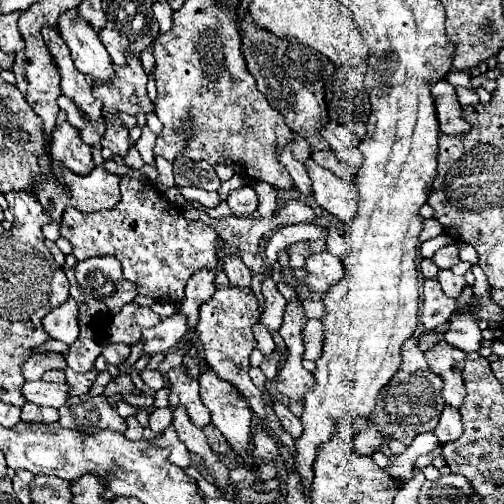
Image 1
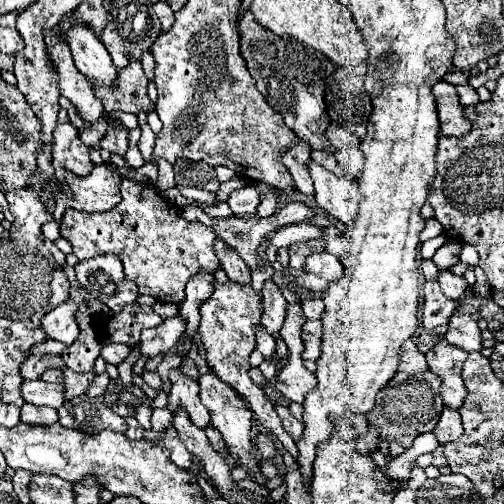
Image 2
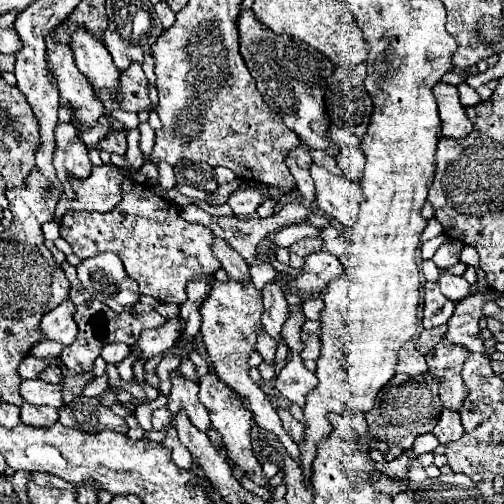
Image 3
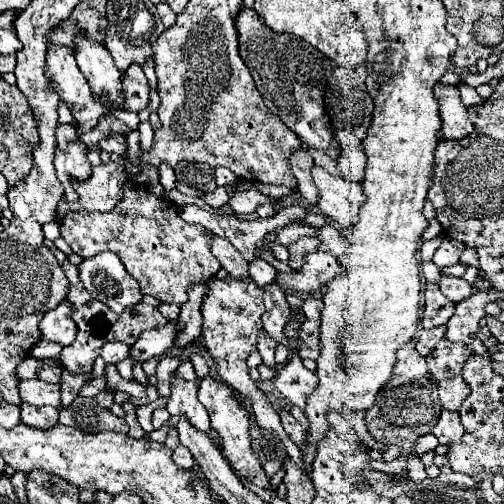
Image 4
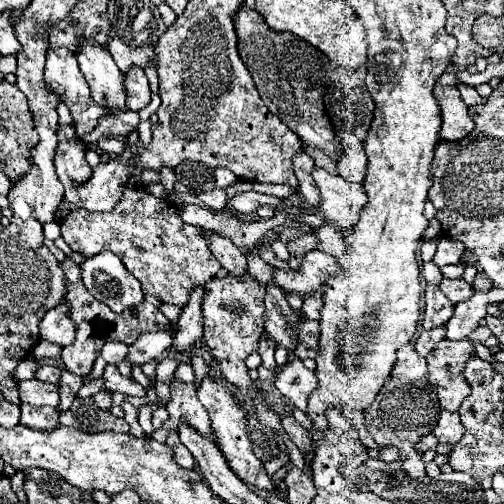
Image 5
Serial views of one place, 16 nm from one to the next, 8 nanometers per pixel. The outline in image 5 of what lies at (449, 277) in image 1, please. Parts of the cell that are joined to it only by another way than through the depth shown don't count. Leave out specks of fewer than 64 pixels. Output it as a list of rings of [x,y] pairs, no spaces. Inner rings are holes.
[[[444,278],[444,280],[440,282],[440,290],[442,290],[442,292],[446,294],[446,298],[448,298],[450,302],[454,302],[454,304],[472,298],[474,292],[476,292],[476,290],[474,290],[468,282],[464,282],[462,278],[456,278],[456,280]]]

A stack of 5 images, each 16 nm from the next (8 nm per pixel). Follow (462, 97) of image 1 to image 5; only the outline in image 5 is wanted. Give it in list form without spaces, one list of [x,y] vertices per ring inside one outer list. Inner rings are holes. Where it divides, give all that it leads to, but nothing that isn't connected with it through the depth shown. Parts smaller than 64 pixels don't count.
[[[458,84],[458,90],[462,92],[462,100],[468,104],[468,106],[476,106],[476,104],[484,104],[486,98],[482,98],[472,86],[468,84]]]

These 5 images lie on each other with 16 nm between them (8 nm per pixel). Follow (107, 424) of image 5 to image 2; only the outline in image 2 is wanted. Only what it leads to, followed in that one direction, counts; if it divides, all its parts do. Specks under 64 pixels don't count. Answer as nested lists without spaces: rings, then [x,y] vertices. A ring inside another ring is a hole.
[[[76,396],[70,402],[66,402],[62,408],[58,408],[60,412],[60,424],[80,430],[80,432],[88,432],[88,434],[96,434],[100,430],[114,430],[114,432],[126,432],[128,424],[124,418],[120,418],[118,414],[114,414],[114,410],[110,406],[106,406],[102,402],[102,398],[90,398],[90,396]]]

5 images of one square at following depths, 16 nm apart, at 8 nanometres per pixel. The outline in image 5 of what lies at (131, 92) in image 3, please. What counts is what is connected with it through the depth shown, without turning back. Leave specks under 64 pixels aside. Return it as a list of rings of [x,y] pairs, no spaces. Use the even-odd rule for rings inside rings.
[[[132,68],[132,72],[126,74],[126,88],[128,88],[128,110],[138,112],[150,104],[150,86],[142,68]]]

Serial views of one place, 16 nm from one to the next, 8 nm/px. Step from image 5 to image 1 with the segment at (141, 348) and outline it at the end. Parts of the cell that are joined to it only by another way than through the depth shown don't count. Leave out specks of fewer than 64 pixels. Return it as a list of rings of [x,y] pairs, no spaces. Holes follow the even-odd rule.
[[[176,314],[174,318],[164,318],[158,326],[148,328],[142,332],[142,350],[148,356],[154,356],[158,352],[168,352],[172,346],[176,346],[186,334],[186,320],[184,316]]]

